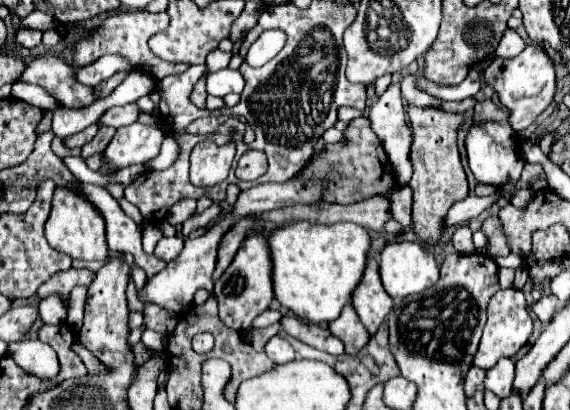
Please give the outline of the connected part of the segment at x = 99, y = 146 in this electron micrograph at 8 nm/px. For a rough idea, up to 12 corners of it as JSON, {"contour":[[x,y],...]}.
{"contour":[[100,126],[100,132],[82,146],[82,158],[106,150],[114,128]]}

